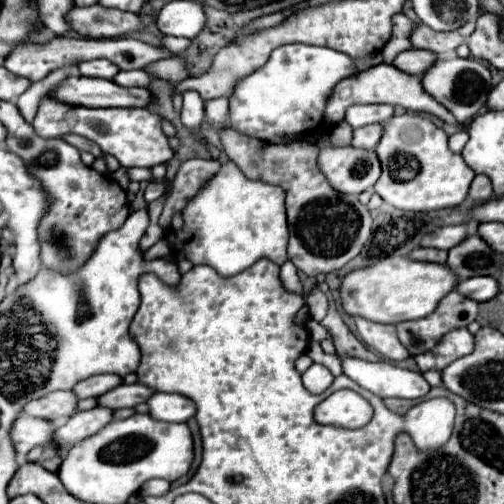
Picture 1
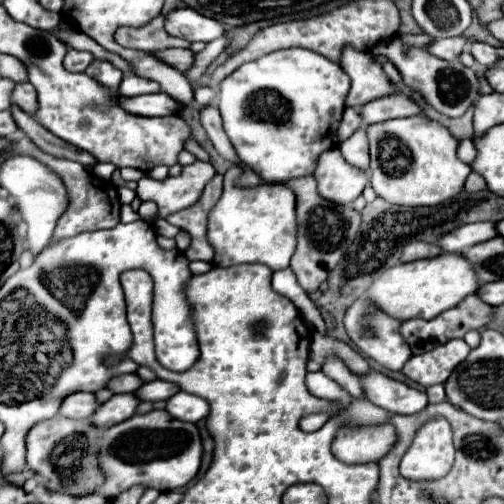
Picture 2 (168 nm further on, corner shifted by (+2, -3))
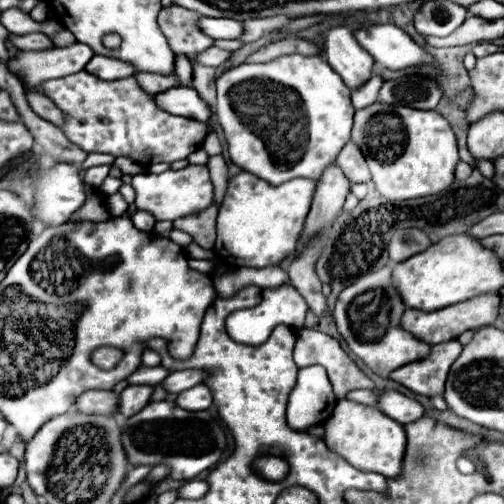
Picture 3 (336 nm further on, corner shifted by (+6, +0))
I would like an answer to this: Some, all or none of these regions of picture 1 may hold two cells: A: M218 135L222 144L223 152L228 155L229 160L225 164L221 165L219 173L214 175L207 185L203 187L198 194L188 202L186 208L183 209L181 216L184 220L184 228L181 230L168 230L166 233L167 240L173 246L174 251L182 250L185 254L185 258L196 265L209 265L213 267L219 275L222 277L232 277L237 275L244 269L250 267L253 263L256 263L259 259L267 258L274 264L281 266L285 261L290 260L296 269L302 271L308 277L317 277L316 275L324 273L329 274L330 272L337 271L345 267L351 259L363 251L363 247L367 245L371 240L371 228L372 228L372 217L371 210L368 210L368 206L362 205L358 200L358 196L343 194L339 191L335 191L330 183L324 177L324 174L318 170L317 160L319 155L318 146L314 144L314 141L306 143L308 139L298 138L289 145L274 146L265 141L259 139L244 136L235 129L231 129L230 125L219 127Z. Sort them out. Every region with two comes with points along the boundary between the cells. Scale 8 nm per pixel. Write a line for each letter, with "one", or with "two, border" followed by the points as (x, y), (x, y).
A: two, border (229, 160), (248, 178), (274, 184), (285, 192), (288, 259)

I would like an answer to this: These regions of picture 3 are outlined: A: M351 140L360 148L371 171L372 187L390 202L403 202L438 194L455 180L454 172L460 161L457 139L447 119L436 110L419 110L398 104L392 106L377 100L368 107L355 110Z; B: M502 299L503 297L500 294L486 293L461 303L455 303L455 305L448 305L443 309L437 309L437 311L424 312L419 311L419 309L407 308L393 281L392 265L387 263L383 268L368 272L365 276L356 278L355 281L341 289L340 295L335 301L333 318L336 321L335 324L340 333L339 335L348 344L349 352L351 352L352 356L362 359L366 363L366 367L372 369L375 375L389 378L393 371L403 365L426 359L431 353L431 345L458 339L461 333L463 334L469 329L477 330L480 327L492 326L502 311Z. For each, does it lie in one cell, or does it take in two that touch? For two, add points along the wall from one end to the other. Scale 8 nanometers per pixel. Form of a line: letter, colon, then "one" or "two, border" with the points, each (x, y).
A: one
B: two, border (407, 308), (402, 313), (400, 324), (430, 346)

